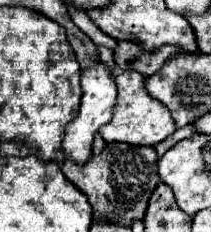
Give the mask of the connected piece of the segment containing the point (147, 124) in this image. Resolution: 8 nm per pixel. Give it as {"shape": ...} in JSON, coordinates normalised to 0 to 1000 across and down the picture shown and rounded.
{"shape":[[[583,306],[555,323],[564,409],[555,409],[555,453],[536,470],[536,513],[469,556],[469,582],[507,616],[564,608],[564,616],[611,616],[611,625],[716,625],[725,634],[839,556],[801,470],[697,401],[678,349],[687,349],[687,332],[649,306]]]}

